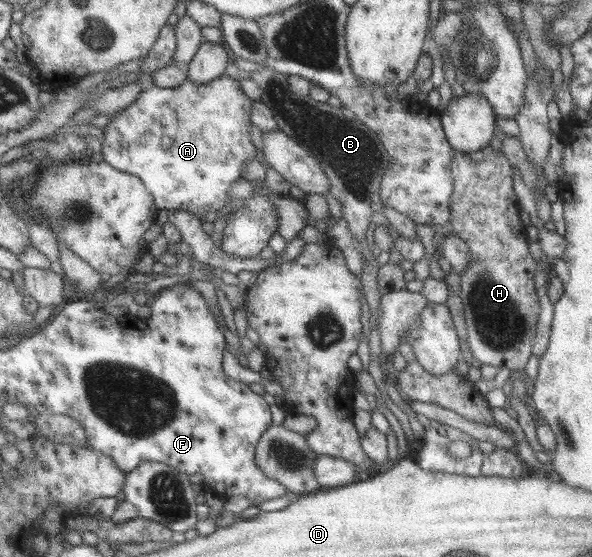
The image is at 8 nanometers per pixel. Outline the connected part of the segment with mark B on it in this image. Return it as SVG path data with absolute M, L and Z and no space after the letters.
M264 64L262 69L251 74L251 78L261 88L263 102L275 113L279 128L301 145L305 145L306 150L321 164L333 182L331 193L341 204L342 218L346 220L354 242L359 241L359 244L356 244L356 250L362 256L361 278L363 292L371 313L370 322L373 326L380 326L382 295L379 290L379 269L381 265L378 265L376 261L377 256L372 254L369 239L373 228L371 194L379 193L390 164L390 156L386 152L382 138L359 119L347 118L343 114L343 106L337 108L326 102L312 99L310 96L301 97L294 93L289 74L277 72Z

